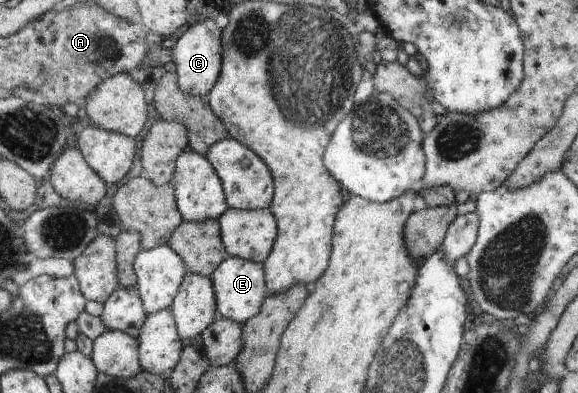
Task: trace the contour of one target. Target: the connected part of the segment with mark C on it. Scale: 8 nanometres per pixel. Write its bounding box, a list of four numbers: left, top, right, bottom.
[172,19,223,99]

